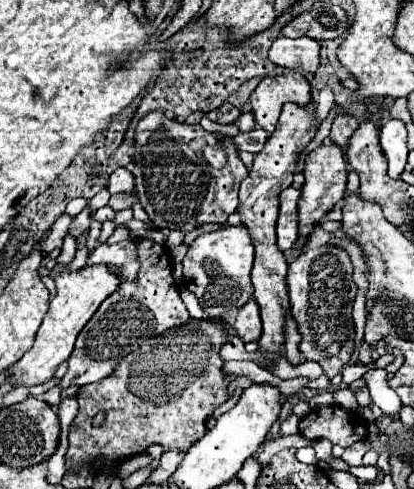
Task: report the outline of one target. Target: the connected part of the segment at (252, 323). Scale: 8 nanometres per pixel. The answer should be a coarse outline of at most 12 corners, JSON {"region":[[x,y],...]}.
{"region":[[256,299],[238,309],[234,327],[244,343],[260,339]]}

